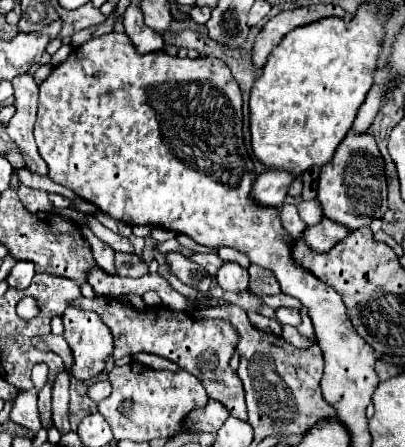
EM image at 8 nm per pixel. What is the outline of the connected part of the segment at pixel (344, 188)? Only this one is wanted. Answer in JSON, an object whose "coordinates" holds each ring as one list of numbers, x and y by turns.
{"coordinates":[[349,133,341,141,333,159,321,167,317,201,321,205,323,217,353,231,369,225,373,219,383,217,383,213,387,211,387,179,383,171,383,159,371,135]]}

